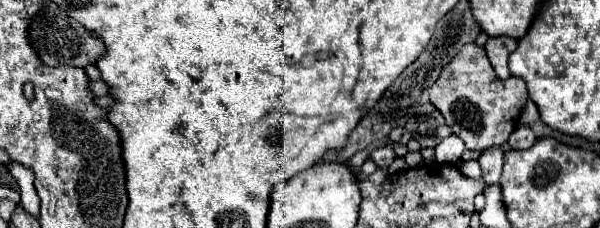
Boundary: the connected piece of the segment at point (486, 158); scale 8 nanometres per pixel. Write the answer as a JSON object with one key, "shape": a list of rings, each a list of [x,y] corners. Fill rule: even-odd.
{"shape":[[[491,147],[491,149],[481,151],[479,165],[481,165],[481,171],[483,171],[485,183],[499,183],[501,167],[503,167],[503,151],[501,151],[501,147]]]}

